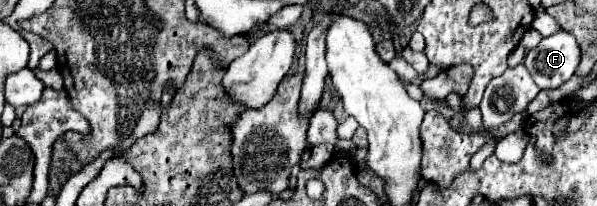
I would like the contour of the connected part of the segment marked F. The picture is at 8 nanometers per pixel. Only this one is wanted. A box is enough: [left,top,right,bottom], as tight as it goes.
[523,32,581,88]

